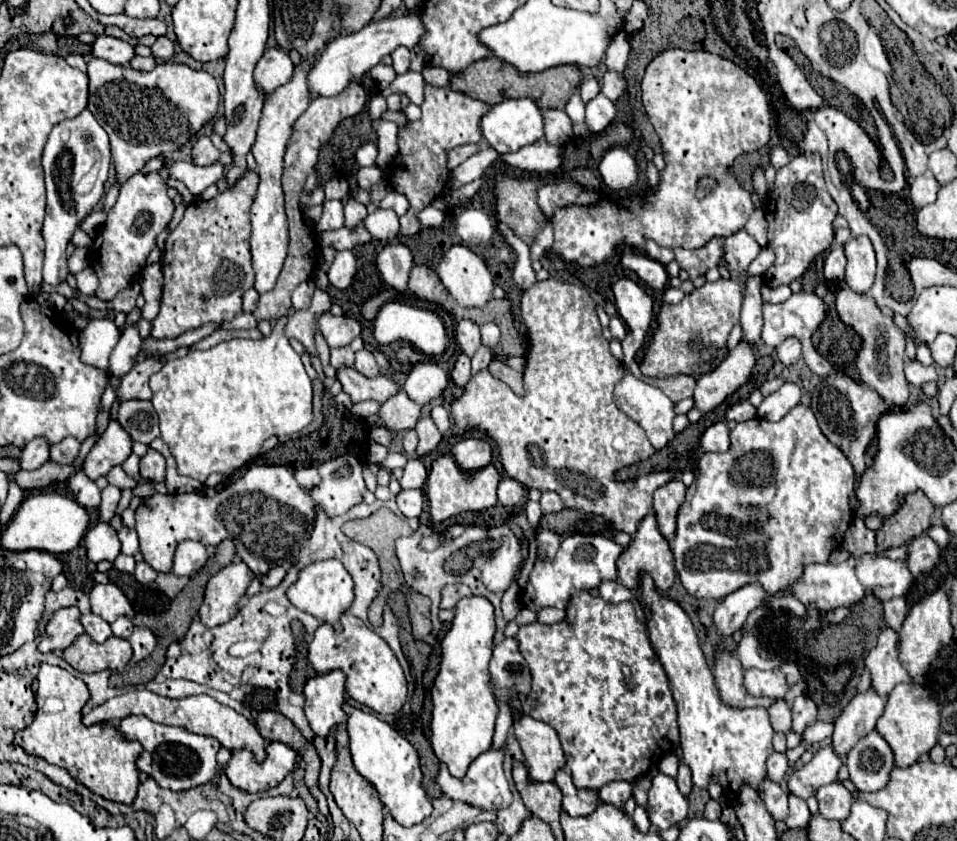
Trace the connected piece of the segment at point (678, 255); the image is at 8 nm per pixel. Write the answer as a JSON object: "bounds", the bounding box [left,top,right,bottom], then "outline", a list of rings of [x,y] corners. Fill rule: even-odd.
{"bounds":[675,239,723,279],"outline":[[[711,239],[701,249],[675,249],[675,261],[689,273],[691,279],[705,275],[723,259],[723,239]]]}

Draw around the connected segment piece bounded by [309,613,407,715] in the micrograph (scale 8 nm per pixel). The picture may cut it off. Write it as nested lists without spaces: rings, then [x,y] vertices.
[[[345,613],[341,617],[341,625],[341,633],[335,633],[329,623],[323,623],[315,631],[315,637],[309,645],[309,663],[319,675],[341,669],[347,675],[347,693],[355,701],[367,705],[381,715],[397,713],[407,701],[407,681],[395,653],[361,619]]]

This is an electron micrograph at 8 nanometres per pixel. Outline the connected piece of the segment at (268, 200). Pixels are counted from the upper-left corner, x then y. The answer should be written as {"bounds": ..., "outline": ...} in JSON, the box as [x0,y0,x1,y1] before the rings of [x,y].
{"bounds":[251,61,313,293],"outline":[[[303,61],[295,67],[293,79],[287,85],[281,85],[273,95],[267,97],[257,129],[257,139],[251,149],[257,161],[257,175],[259,175],[259,189],[251,205],[251,257],[253,257],[253,271],[255,271],[255,289],[259,293],[267,293],[273,289],[283,261],[287,257],[289,233],[287,233],[287,217],[285,217],[285,201],[281,189],[281,175],[283,175],[283,155],[287,149],[287,141],[293,133],[293,123],[299,115],[307,109],[311,101],[311,93],[307,87],[307,73],[313,61]]]}

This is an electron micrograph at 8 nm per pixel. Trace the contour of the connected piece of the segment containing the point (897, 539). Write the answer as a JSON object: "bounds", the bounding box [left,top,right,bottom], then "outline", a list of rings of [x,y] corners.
{"bounds":[877,491,935,551],"outline":[[[923,491],[907,495],[901,503],[901,509],[889,517],[877,533],[877,549],[885,551],[891,547],[901,547],[911,539],[923,535],[931,527],[933,513],[935,507]]]}

